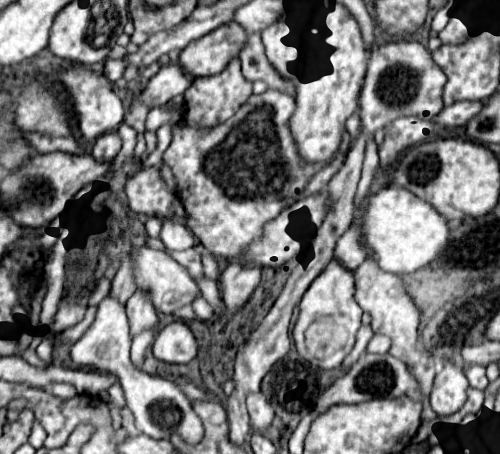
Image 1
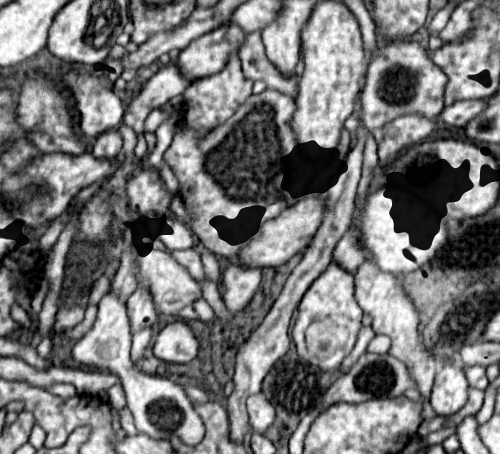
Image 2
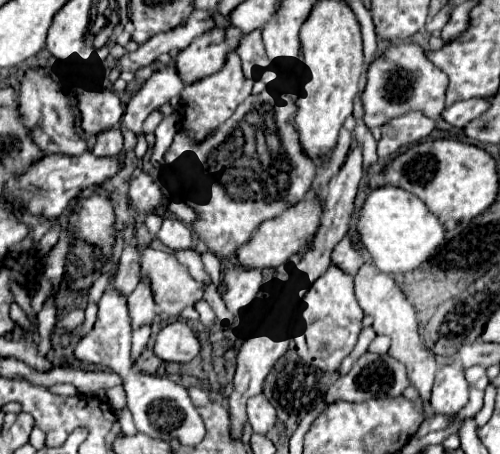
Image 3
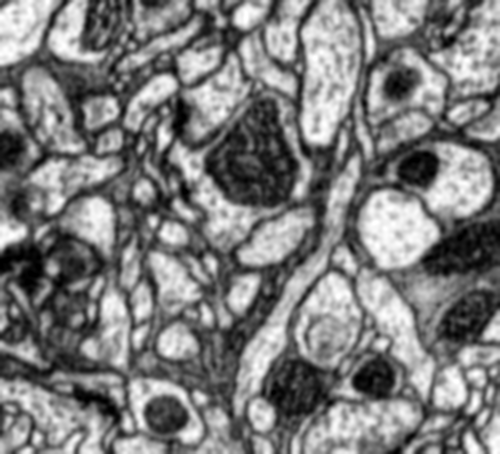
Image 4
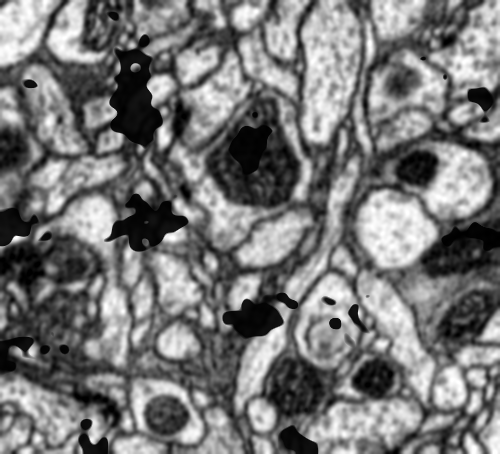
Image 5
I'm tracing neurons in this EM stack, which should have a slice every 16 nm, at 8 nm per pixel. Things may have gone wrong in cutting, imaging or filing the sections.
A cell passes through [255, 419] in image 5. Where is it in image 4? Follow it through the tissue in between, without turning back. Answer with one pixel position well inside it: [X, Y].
[262, 414]

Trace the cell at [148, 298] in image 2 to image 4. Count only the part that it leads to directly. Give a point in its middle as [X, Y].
[142, 301]

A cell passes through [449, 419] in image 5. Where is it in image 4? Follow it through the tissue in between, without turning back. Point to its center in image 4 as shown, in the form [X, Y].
[436, 422]

